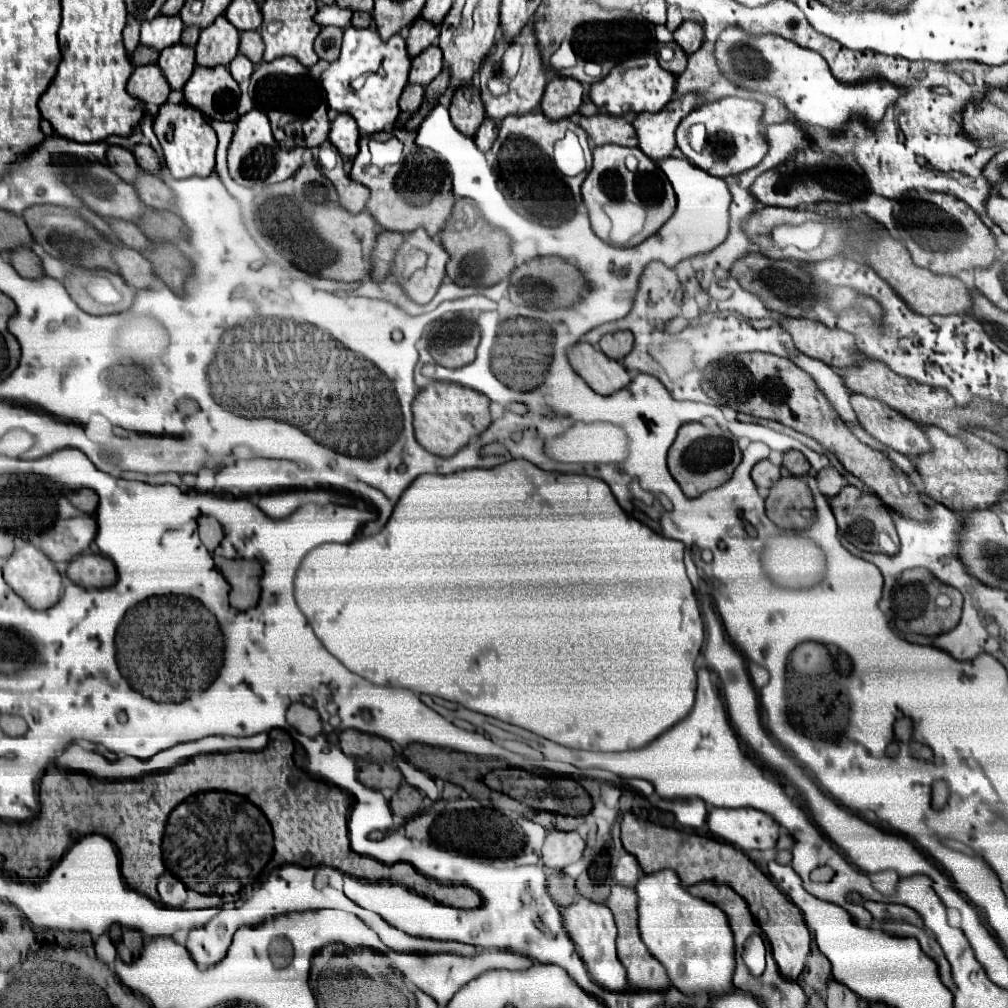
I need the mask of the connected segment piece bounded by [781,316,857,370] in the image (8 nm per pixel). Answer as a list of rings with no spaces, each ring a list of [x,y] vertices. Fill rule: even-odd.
[[[781,318],[781,326],[791,334],[795,346],[817,360],[823,360],[831,368],[847,368],[857,362],[853,352],[853,336],[843,330],[831,330],[821,322],[809,318]]]

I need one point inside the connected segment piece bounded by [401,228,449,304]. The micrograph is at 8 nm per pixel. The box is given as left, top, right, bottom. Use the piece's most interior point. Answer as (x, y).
(421, 286)

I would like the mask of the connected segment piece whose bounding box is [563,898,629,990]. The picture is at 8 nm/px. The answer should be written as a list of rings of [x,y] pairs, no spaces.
[[[577,898],[577,902],[573,902],[569,908],[563,910],[563,920],[565,920],[569,938],[573,940],[577,948],[577,954],[583,958],[589,970],[591,980],[597,982],[597,986],[605,986],[605,990],[627,990],[629,988],[627,976],[615,952],[617,926],[615,926],[611,910],[605,904],[597,904],[587,898]]]

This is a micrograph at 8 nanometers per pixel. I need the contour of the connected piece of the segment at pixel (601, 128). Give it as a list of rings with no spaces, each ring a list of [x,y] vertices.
[[[597,114],[591,118],[579,118],[579,126],[589,134],[595,146],[617,144],[617,146],[637,146],[637,134],[633,124],[623,116]]]

